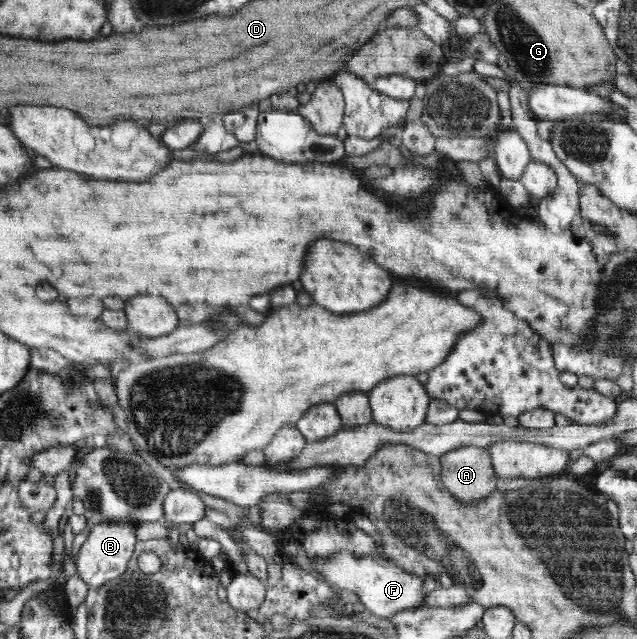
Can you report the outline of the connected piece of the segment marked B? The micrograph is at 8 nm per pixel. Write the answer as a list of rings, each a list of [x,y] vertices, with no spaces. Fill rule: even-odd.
[[[128,522],[100,523],[90,531],[75,559],[76,571],[89,590],[99,590],[107,581],[116,579],[126,571],[137,540],[136,527]]]

